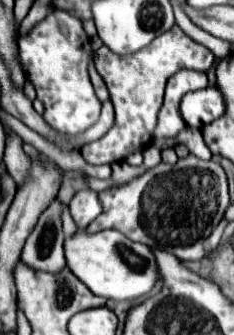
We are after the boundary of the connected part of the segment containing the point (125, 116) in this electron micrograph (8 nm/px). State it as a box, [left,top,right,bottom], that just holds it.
[81,25,215,165]

